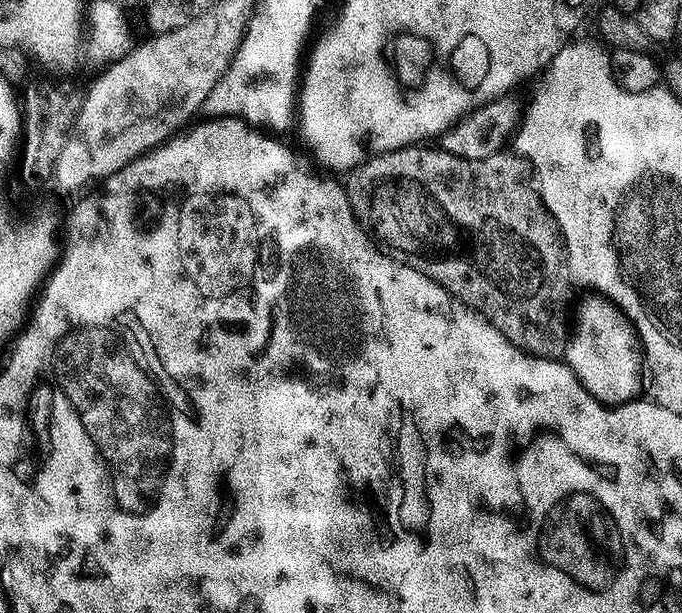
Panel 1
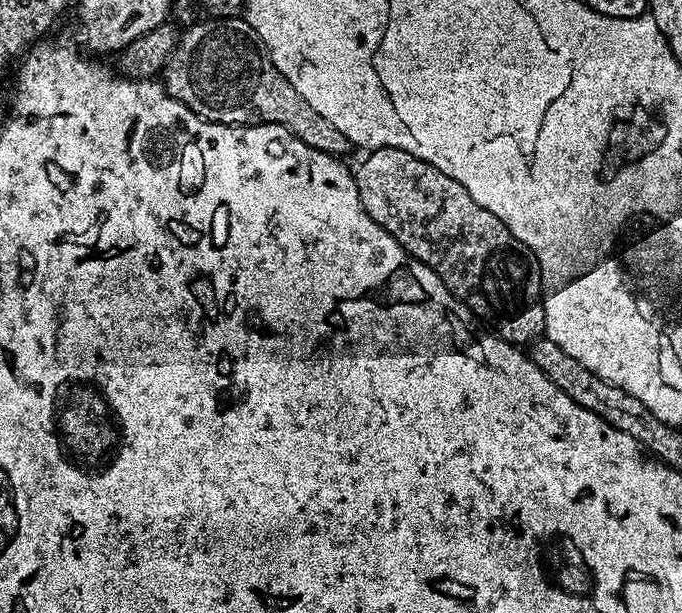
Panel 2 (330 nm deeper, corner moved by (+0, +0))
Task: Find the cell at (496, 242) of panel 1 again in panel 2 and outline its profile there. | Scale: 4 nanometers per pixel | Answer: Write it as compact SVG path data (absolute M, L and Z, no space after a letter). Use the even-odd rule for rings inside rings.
M373 148L365 156L368 157L360 165L355 165L354 175L358 186L358 198L362 198L362 206L366 210L366 214L370 214L370 218L374 218L374 222L378 222L378 226L382 226L382 230L389 232L415 260L430 266L430 270L434 270L434 274L438 274L438 278L442 278L446 287L476 315L477 320L487 325L496 335L501 336L509 344L517 346L528 346L533 340L541 339L544 336L544 306L540 286L540 267L533 258L531 250L522 242L518 242L518 238L514 238L514 234L510 234L510 230L506 230L506 226L498 218L494 218L494 214L490 214L490 210L478 206L478 202L474 202L474 198L470 198L470 194L466 194L464 187L458 182L454 182L454 178L446 178L446 174L442 174L434 166L414 158L414 154L397 148Z

